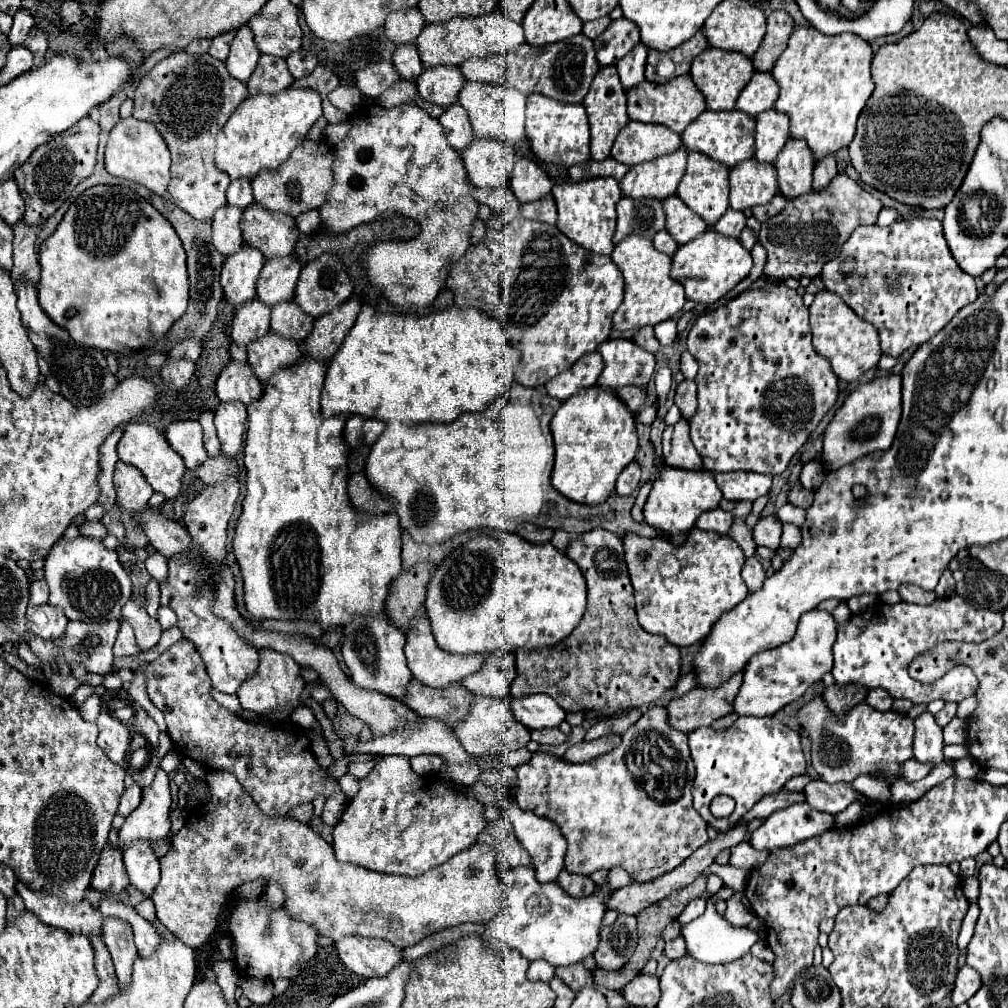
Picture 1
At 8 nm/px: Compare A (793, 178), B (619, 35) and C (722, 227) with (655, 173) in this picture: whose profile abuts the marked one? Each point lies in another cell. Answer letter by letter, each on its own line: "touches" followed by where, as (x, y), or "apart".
A: apart
B: apart
C: apart

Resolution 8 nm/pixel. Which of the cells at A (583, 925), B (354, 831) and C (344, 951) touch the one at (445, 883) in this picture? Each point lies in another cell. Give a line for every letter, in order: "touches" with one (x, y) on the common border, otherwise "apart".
A: touches (502, 891)
B: touches (395, 873)
C: touches (371, 937)

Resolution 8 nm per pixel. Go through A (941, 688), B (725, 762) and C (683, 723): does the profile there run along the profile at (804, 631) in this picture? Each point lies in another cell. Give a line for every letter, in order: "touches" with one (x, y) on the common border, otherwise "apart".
A: touches (832, 648)
B: touches (756, 716)
C: touches (738, 692)

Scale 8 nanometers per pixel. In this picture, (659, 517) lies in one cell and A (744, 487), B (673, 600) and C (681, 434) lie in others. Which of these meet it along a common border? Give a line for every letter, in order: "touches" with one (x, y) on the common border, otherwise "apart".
A: touches (717, 484)
B: touches (671, 541)
C: touches (684, 468)

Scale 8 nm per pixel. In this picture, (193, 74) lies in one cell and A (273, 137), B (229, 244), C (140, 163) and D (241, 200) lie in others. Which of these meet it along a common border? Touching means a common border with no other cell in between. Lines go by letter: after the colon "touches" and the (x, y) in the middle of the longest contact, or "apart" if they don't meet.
A: touches (215, 140)
B: touches (217, 211)
C: touches (165, 144)
D: touches (225, 192)

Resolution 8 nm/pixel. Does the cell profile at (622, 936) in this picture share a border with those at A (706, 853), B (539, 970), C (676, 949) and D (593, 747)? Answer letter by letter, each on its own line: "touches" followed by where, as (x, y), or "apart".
A: touches (628, 914)
B: apart
C: apart
D: apart

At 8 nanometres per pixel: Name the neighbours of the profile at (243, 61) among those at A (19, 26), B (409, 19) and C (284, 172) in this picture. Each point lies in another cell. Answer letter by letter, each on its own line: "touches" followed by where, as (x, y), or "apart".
A: apart
B: apart
C: apart

